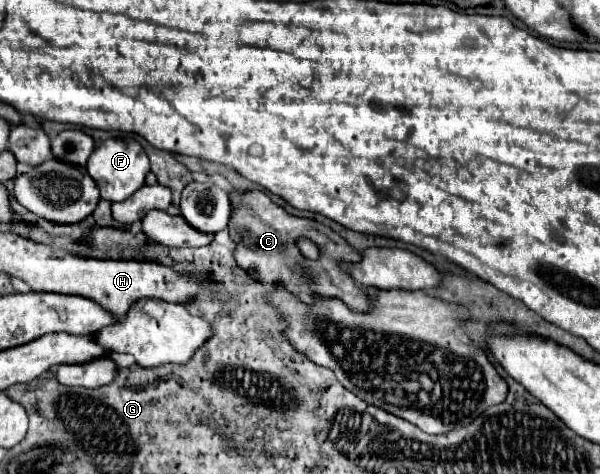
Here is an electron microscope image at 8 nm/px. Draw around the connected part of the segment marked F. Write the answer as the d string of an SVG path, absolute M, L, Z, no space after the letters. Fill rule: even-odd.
M112 138L94 150L94 156L90 156L86 170L98 184L100 196L104 200L122 202L128 196L132 196L138 188L144 186L144 178L150 172L150 162L148 162L146 152L134 138Z

